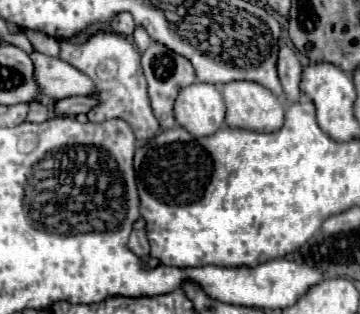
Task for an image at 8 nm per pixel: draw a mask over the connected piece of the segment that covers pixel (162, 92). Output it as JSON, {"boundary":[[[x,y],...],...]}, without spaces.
{"boundary":[[[150,43],[150,47],[142,53],[142,69],[144,69],[144,75],[146,75],[146,81],[148,81],[148,97],[150,97],[150,105],[152,105],[152,111],[160,123],[162,129],[170,129],[176,125],[176,119],[172,115],[172,105],[174,105],[174,99],[178,95],[178,91],[186,85],[192,85],[196,81],[196,73],[194,73],[194,67],[192,63],[170,51],[166,45],[162,43]]]}

